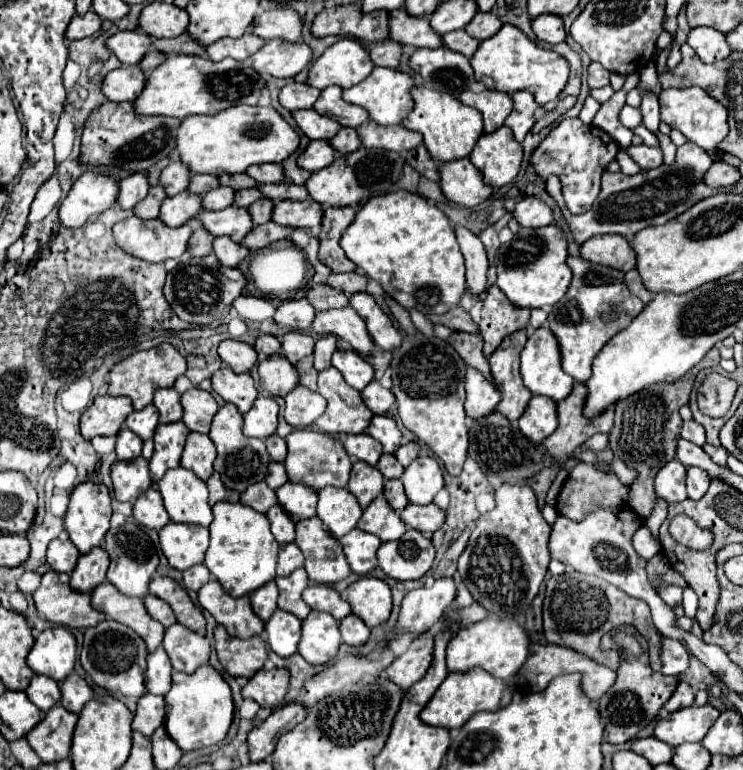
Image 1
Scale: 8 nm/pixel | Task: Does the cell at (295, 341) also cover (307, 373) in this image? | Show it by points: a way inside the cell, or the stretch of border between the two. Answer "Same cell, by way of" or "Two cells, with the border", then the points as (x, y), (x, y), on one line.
Two cells, with the border (295, 365), (298, 362), (300, 362), (300, 360), (303, 360), (306, 356), (313, 355)

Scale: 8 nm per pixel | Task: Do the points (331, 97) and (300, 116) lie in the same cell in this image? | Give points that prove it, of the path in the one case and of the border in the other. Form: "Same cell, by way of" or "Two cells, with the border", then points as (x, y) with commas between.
Two cells, with the border (313, 108), (320, 114), (332, 118), (332, 120), (335, 120), (343, 127)

